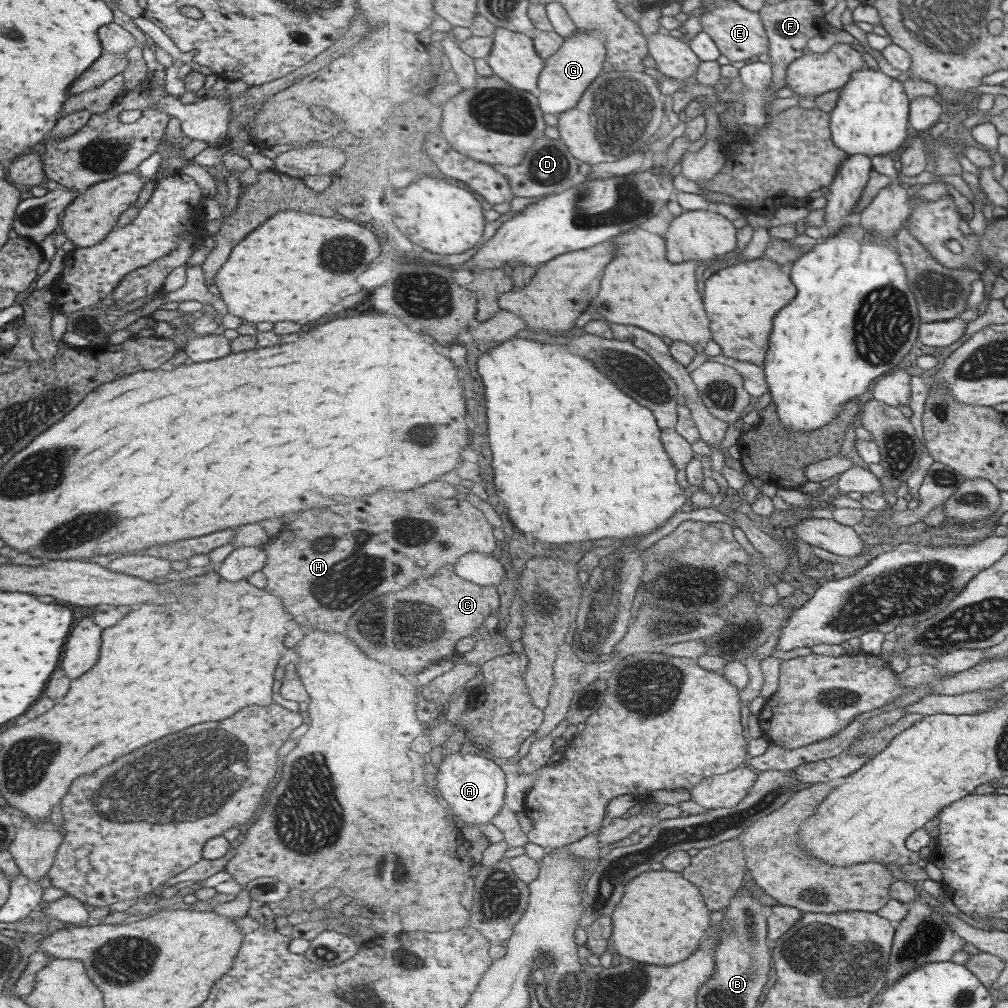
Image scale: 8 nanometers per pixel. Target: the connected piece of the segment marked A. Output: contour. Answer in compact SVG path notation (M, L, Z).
M451 754L435 773L434 780L439 794L466 824L475 824L482 828L500 814L505 804L507 778L503 768L493 758L477 754Z

